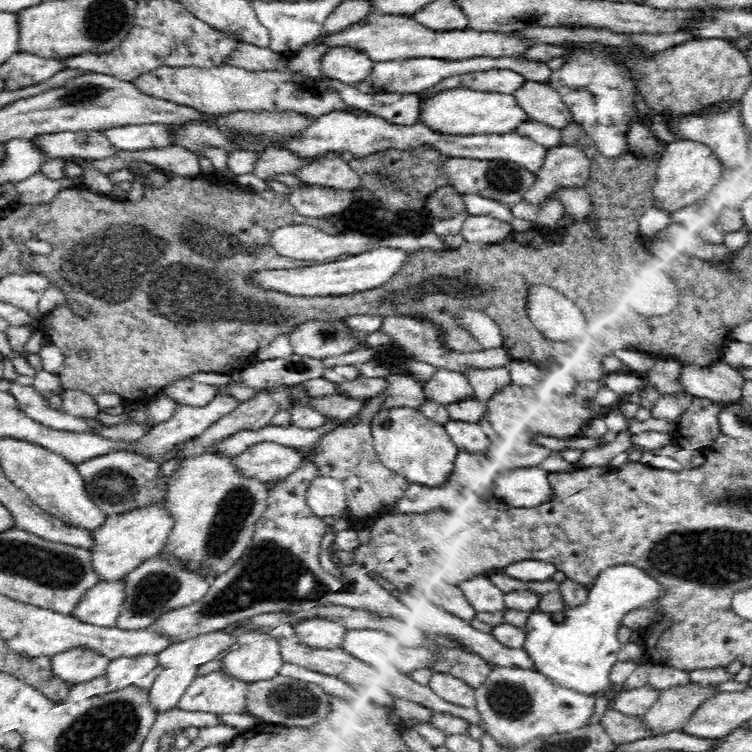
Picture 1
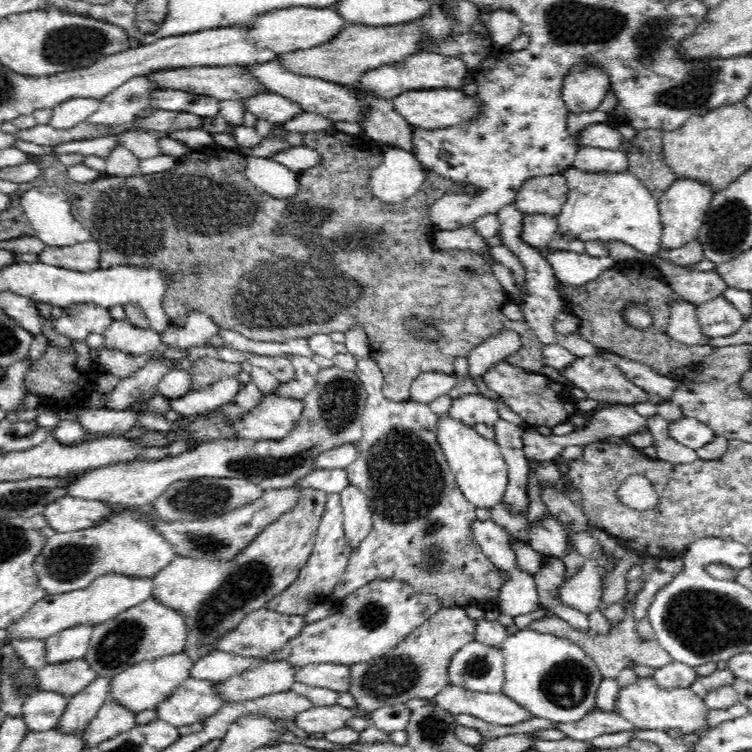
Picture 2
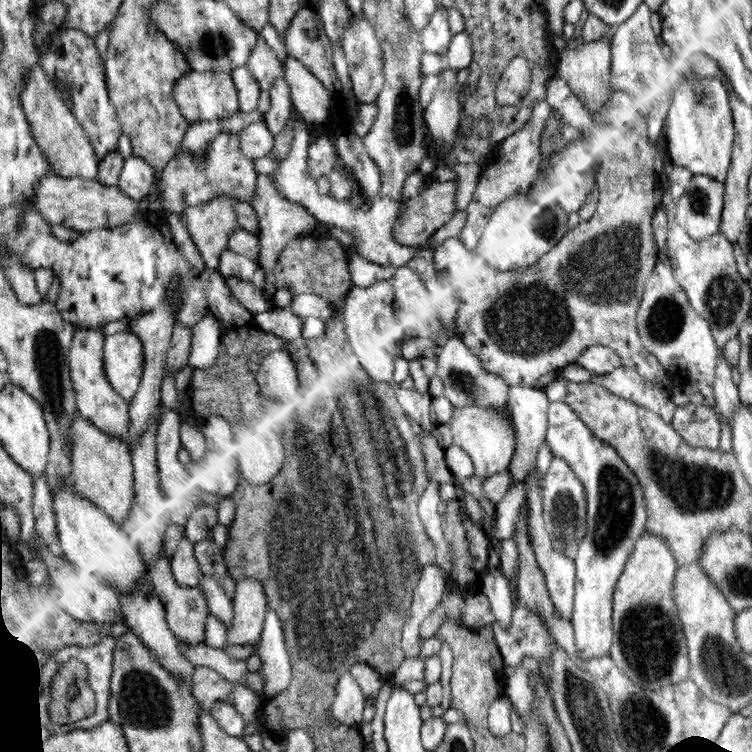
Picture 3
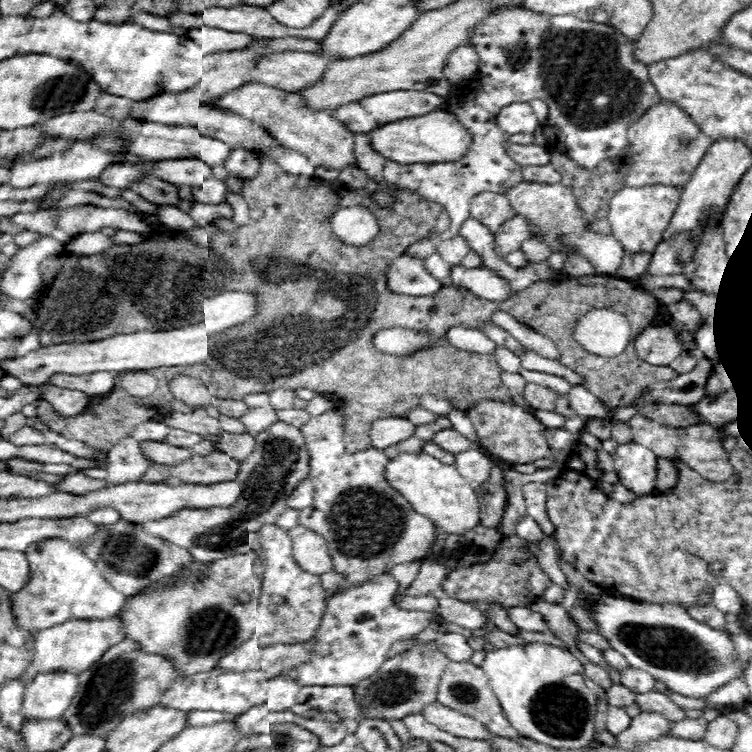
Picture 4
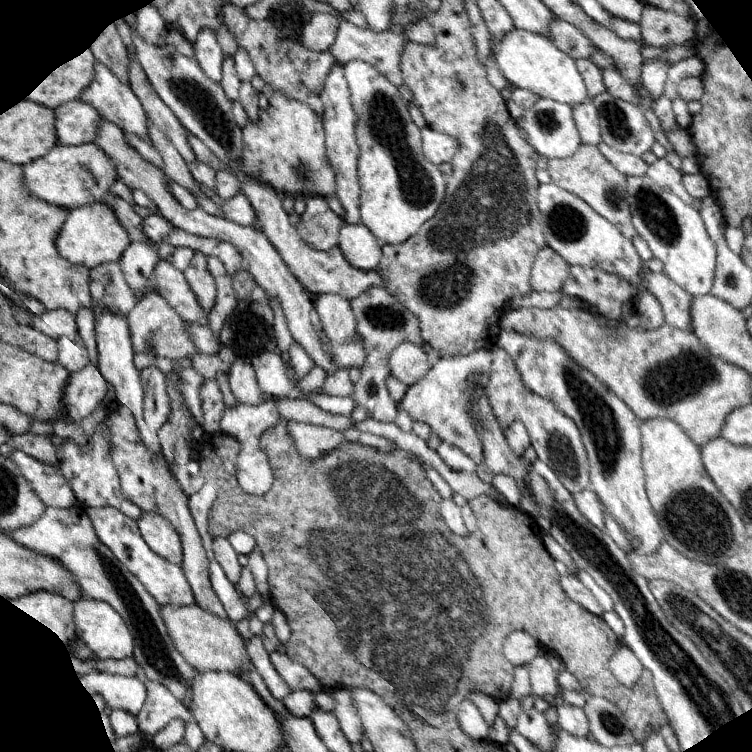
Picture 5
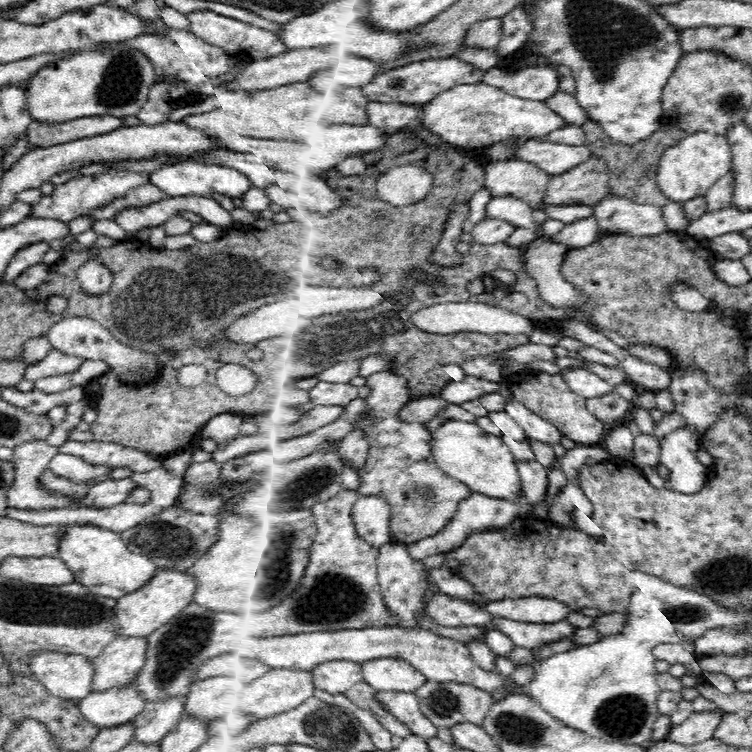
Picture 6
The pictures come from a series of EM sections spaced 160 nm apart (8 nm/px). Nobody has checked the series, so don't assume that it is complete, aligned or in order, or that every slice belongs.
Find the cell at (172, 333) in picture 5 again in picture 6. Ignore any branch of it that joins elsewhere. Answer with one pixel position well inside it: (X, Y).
(511, 178)

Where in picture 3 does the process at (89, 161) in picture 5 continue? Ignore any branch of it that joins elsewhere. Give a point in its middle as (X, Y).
(208, 32)

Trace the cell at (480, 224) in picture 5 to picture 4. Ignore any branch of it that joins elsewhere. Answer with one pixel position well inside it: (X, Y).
(372, 531)

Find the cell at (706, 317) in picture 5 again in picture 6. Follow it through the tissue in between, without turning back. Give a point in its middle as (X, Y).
(331, 677)

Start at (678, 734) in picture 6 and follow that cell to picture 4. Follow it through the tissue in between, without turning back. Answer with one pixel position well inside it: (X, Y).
(649, 727)

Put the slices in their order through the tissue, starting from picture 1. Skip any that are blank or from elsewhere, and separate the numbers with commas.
1, 6, 4, 2, 3, 5

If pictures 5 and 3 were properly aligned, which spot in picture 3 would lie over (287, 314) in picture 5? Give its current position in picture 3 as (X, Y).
(365, 272)

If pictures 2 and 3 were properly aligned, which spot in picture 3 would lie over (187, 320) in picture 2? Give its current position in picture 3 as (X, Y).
(411, 547)

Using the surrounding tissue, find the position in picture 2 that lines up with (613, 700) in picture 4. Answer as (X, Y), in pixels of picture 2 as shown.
(621, 668)

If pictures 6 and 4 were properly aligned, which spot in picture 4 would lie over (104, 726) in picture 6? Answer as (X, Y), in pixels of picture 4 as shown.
(44, 739)

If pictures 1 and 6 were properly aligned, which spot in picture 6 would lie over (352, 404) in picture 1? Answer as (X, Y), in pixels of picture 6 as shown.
(394, 412)

